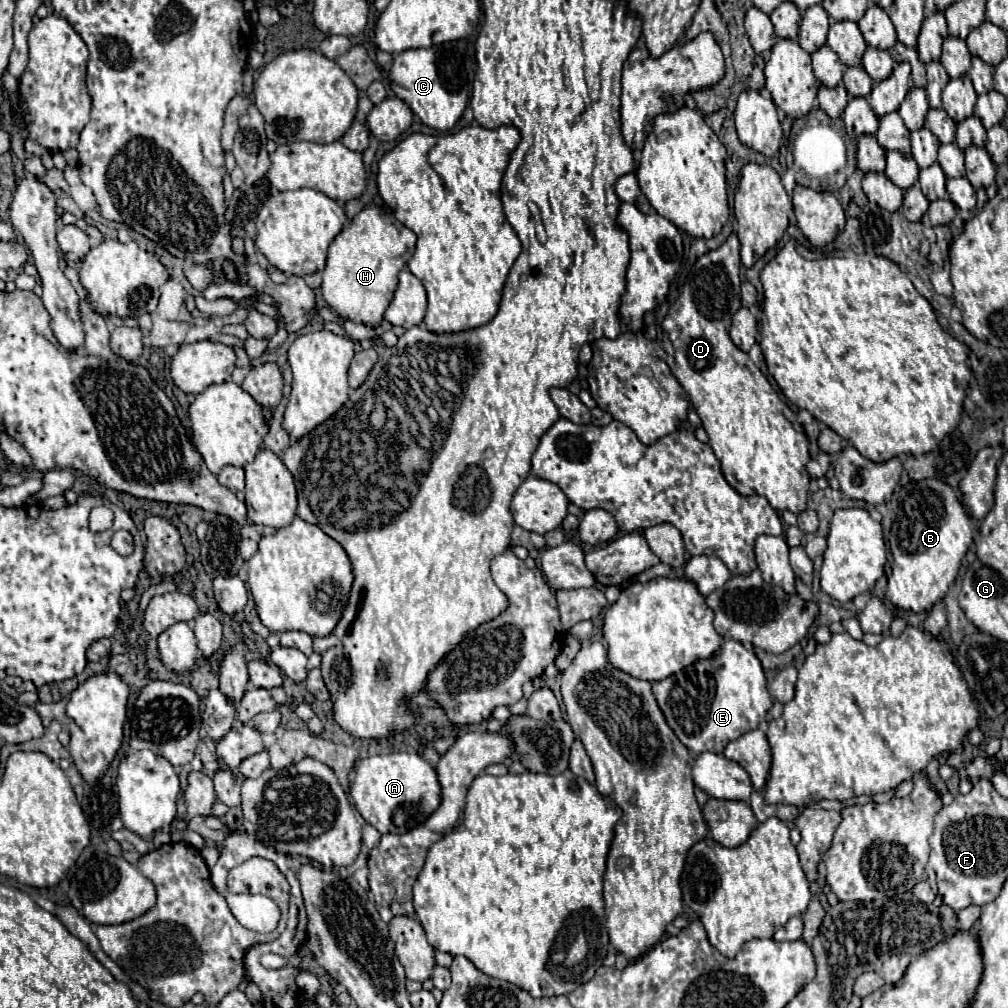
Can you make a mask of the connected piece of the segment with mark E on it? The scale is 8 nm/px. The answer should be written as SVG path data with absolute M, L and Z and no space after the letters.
M723 639L713 657L699 659L683 671L655 681L653 695L665 715L665 721L675 731L677 739L693 751L693 755L703 751L723 753L729 741L757 729L773 705L761 661L755 653L747 651L733 639Z

